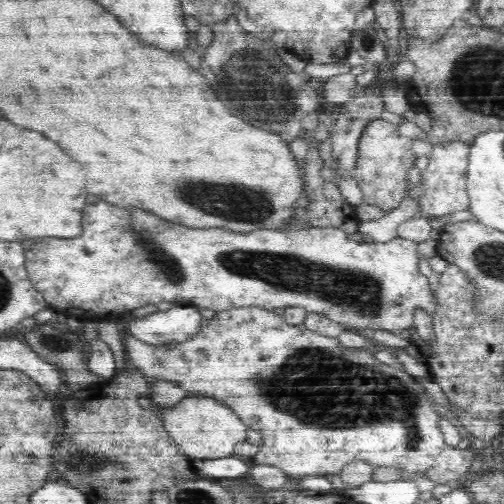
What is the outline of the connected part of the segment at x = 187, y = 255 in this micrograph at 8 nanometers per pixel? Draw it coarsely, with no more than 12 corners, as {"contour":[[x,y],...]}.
{"contour":[[84,206],[24,264],[82,320],[166,300],[399,335],[416,242]]}

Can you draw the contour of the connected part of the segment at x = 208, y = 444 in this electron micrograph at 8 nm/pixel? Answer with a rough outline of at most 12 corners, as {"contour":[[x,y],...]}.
{"contour":[[210,396],[161,410],[166,433],[193,459],[234,455],[246,426]]}

